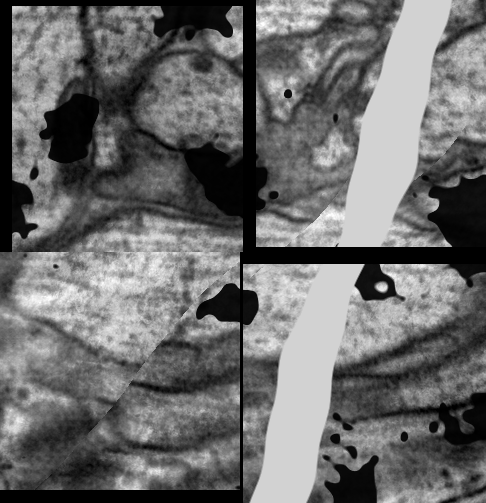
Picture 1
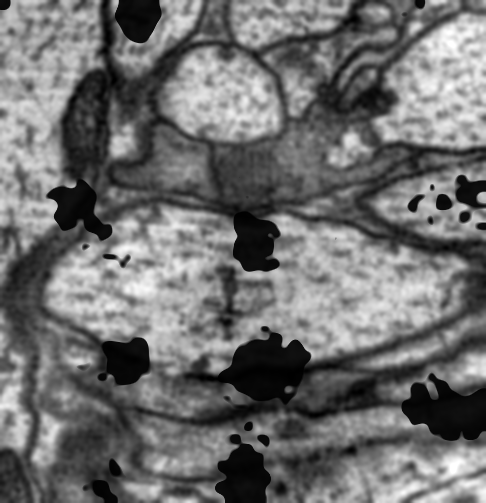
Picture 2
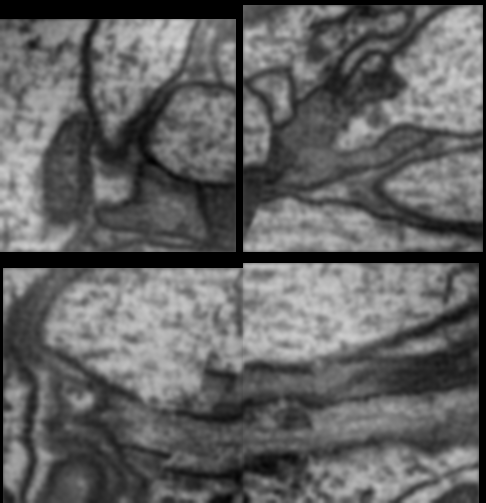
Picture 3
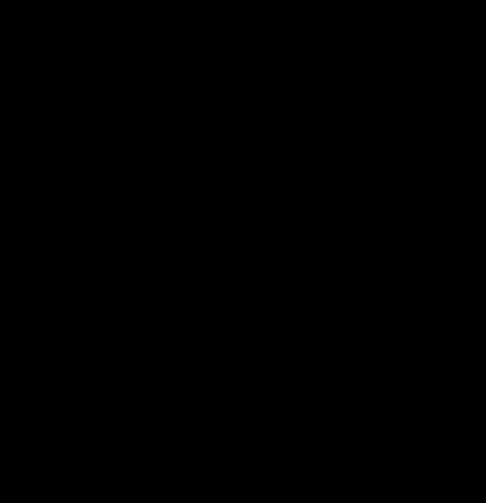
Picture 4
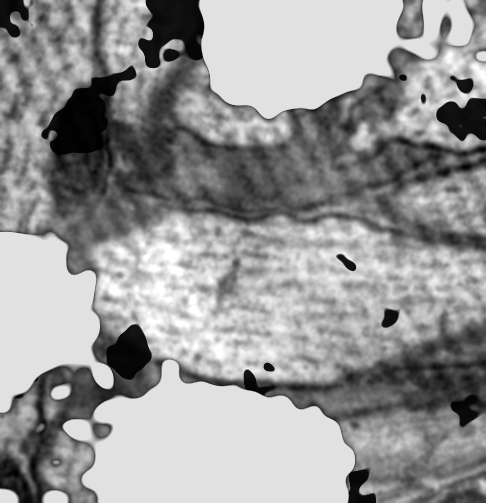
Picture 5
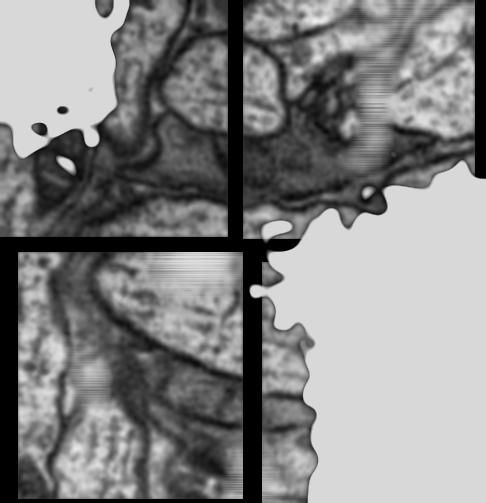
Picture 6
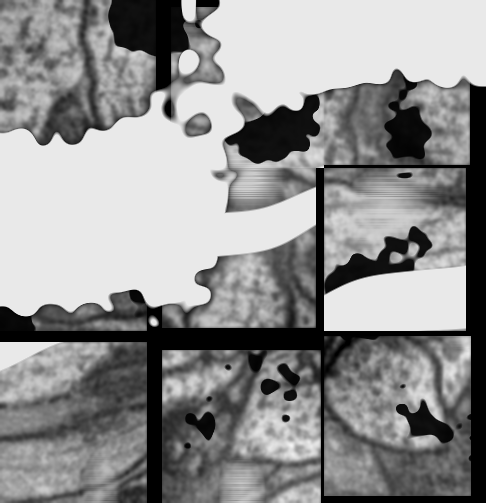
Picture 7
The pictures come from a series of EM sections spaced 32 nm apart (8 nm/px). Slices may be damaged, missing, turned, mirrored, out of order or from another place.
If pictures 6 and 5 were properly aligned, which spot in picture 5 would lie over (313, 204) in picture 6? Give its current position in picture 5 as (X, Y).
(325, 217)

